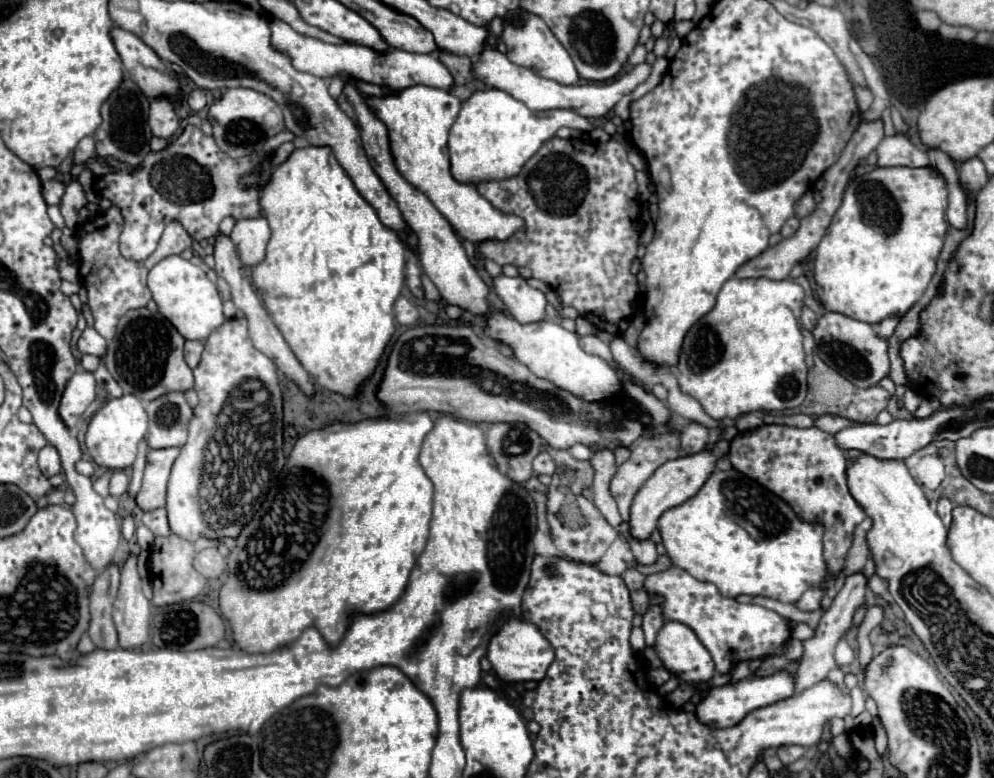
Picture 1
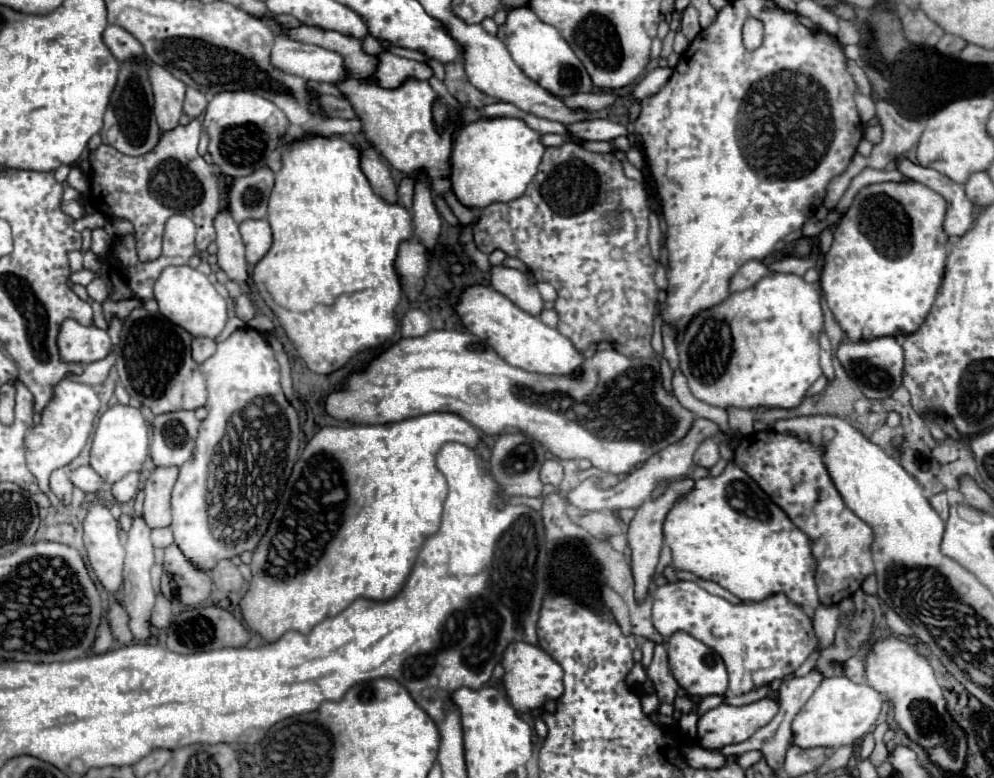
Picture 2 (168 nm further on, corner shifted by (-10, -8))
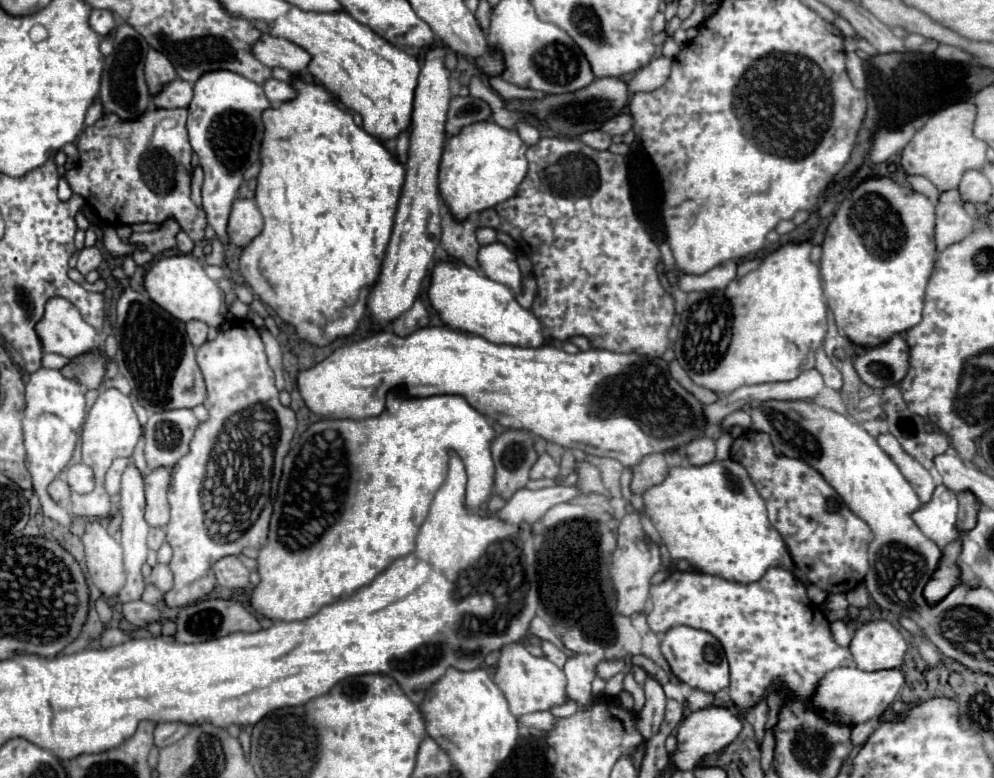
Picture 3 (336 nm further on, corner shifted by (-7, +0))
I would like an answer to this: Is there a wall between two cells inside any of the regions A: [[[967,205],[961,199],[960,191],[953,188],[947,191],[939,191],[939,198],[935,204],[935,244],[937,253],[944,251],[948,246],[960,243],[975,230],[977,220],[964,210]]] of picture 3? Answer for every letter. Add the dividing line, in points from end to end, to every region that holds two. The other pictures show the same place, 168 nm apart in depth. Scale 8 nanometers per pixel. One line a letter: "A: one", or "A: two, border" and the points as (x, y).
A: one

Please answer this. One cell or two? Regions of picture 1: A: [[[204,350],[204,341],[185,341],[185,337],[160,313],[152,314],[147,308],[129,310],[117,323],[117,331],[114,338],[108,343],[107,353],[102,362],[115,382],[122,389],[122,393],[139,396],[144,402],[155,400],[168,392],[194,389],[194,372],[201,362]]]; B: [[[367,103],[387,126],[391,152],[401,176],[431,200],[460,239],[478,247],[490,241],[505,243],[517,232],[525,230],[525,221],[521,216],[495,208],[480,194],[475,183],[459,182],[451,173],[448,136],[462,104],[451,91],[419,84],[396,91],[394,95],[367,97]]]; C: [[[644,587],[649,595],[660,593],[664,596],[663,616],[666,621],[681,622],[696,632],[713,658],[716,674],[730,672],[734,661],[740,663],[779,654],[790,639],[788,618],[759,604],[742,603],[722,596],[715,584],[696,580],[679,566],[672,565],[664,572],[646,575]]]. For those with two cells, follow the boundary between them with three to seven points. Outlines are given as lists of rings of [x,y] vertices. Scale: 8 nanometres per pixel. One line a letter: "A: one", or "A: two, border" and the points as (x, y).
A: two, border (186, 341), (183, 347), (183, 357), (192, 369)
B: one
C: one

